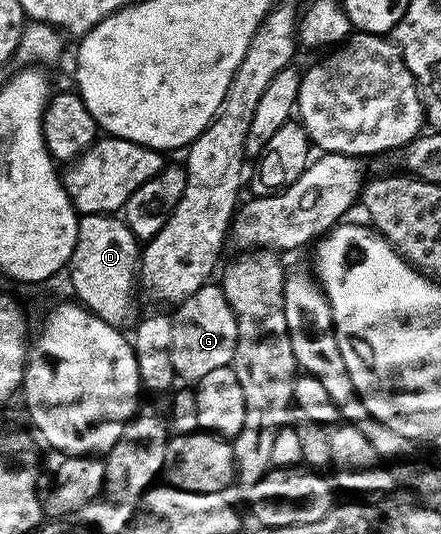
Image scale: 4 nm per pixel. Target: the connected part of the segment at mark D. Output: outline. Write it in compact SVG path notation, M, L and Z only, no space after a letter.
M114 214L79 217L68 273L75 297L87 311L109 325L124 327L134 312L133 290L136 290L139 268L140 242L128 230L125 220Z

